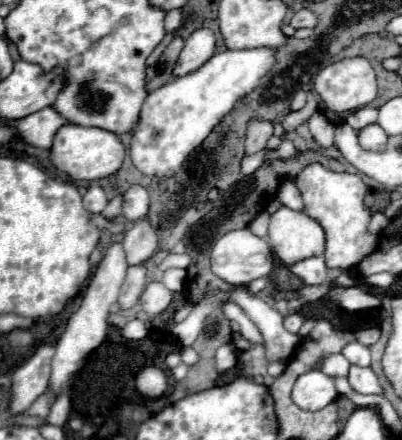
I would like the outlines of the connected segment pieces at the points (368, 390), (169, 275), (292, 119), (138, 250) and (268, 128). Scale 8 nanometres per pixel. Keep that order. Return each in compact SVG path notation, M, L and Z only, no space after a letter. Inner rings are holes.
M352 366L350 374L348 374L348 382L360 394L382 394L382 386L380 386L376 374L372 372L372 368Z
M170 268L164 272L164 278L162 278L162 284L172 290L172 292L178 292L182 290L184 286L184 278L186 278L186 270L180 270L180 268Z
M308 96L306 106L304 106L302 110L298 110L298 112L290 112L290 114L282 120L282 126L284 126L286 132L292 132L292 130L296 130L300 124L304 124L312 114L314 114L314 96Z
M142 218L130 230L126 230L122 244L128 264L142 264L150 260L158 250L158 230L148 218Z
M250 120L246 130L246 154L254 154L266 148L268 138L274 134L274 124L270 120Z

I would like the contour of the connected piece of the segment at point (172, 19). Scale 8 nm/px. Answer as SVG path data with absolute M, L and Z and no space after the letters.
M174 8L166 14L166 30L168 32L174 32L180 26L180 22L182 22L182 10L180 8Z

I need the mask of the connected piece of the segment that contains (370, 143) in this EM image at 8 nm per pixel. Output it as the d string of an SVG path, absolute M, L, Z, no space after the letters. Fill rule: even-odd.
M370 124L370 126L362 128L358 138L360 138L362 148L366 148L366 150L380 152L384 148L384 144L386 144L386 132L378 124Z

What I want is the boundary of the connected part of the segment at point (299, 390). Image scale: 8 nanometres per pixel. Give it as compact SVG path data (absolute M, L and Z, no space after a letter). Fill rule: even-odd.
M320 370L302 374L296 380L294 390L292 390L294 404L302 410L308 410L308 412L322 410L330 402L334 402L336 398L338 398L338 392L336 392L334 380Z

